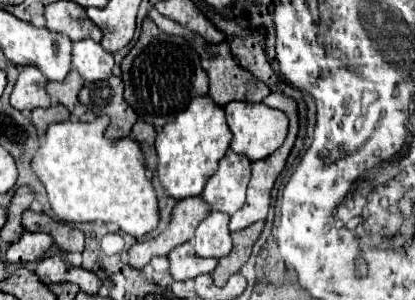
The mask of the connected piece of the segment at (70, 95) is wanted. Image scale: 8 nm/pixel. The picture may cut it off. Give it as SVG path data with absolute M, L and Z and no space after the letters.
M71 70L63 82L47 82L47 94L59 104L63 104L73 116L79 114L81 108L77 100L81 88L83 88L83 80L75 70Z

